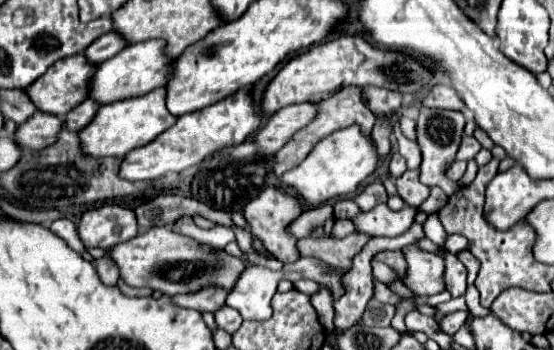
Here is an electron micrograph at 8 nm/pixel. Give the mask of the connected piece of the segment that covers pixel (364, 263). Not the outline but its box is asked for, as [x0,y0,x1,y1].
[333,224,424,329]

